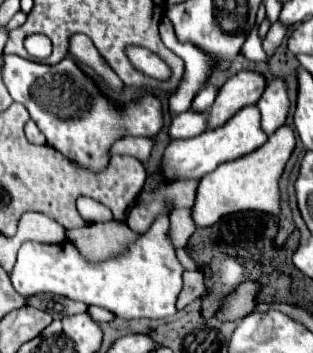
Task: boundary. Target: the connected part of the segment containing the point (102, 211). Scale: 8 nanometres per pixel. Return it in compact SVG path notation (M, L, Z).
M79 198L79 214L89 222L109 222L113 220L111 210L93 198Z

